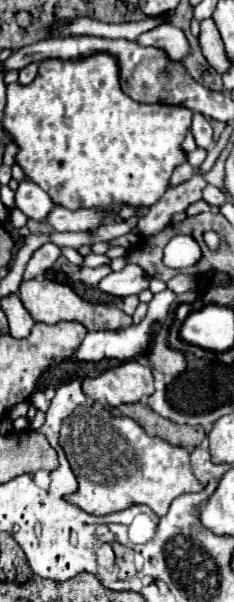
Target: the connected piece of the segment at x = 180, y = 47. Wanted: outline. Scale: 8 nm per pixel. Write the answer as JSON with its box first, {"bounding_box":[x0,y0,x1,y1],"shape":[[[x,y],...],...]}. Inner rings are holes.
{"bounding_box":[137,23,189,61],"shape":[[[161,23],[155,29],[141,33],[137,37],[137,43],[141,47],[159,47],[167,51],[167,55],[175,61],[183,61],[189,55],[189,41],[185,33],[169,23]]]}

